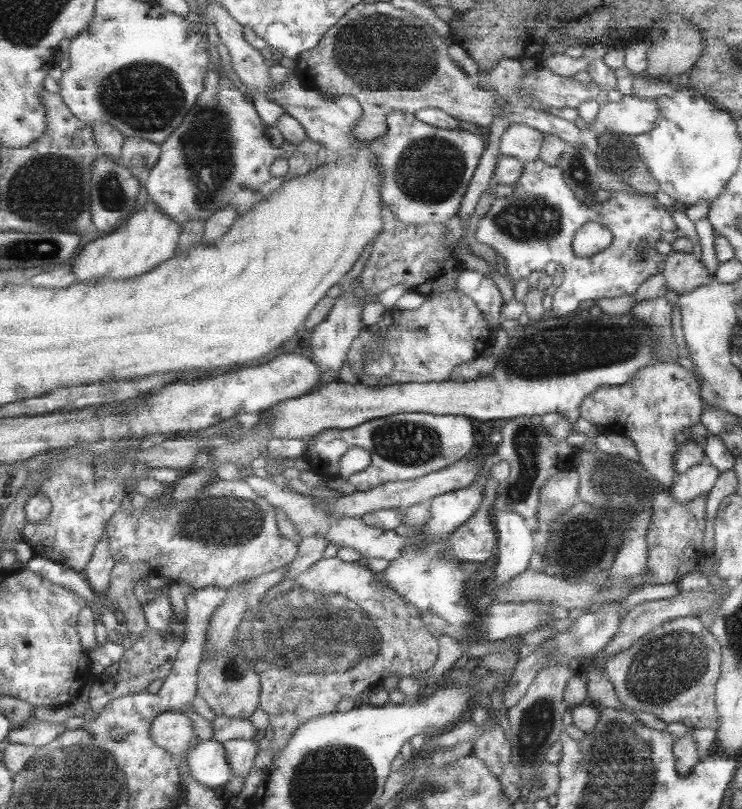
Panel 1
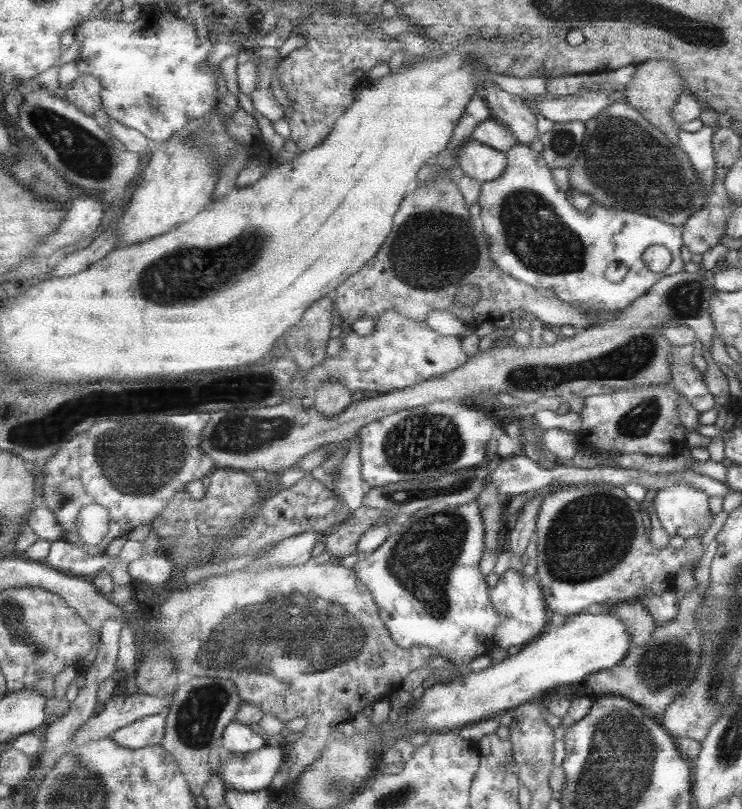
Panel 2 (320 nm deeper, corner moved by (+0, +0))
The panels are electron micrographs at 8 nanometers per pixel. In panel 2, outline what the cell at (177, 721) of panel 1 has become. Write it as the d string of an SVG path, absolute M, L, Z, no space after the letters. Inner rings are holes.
M154 714L117 729L112 737L121 746L131 750L161 745L166 733L166 721L165 714Z

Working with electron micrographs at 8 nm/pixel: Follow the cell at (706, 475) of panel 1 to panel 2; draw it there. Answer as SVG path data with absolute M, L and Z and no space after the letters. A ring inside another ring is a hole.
M677 483L658 491L653 506L669 536L689 540L702 537L711 528L715 516L710 499L703 490L687 483Z

